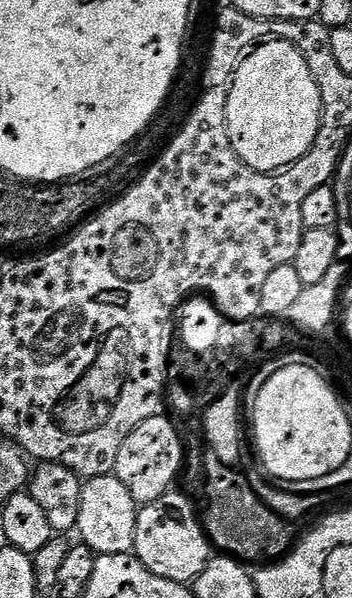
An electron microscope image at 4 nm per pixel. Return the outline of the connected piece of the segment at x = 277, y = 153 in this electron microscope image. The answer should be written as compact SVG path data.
M267 39L258 45L255 45L244 57L234 71L233 83L230 86L228 100L225 106L226 127L228 128L229 142L232 144L233 151L236 152L242 162L248 164L254 171L261 174L271 174L280 172L294 162L298 162L307 154L308 148L315 142L316 132L319 131L319 124L322 119L322 101L320 92L316 87L315 80L312 79L311 69L308 68L306 58L300 55L300 52L291 42L280 41L278 39Z

